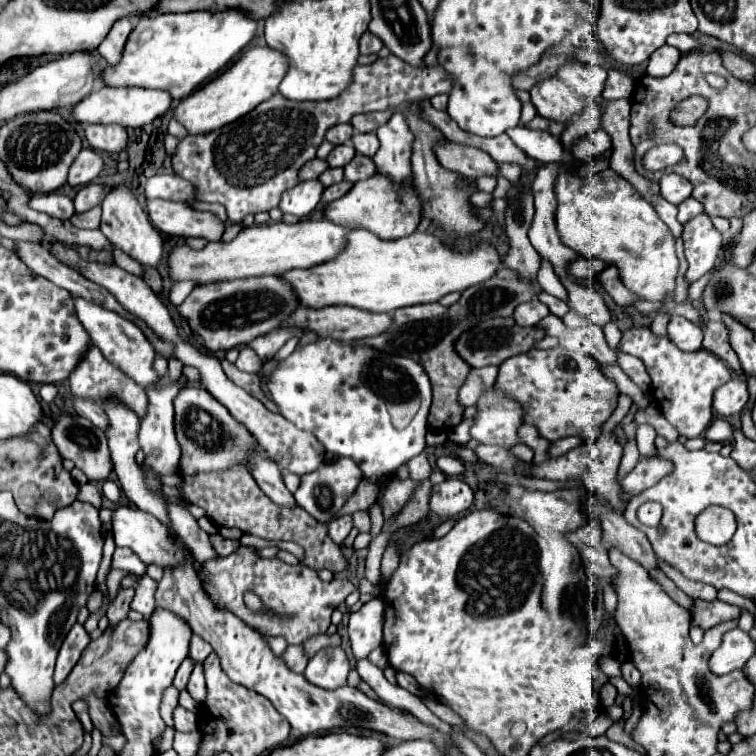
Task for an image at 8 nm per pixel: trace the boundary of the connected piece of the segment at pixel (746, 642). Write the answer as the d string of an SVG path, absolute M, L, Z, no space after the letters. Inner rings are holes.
M739 628L729 630L723 634L721 646L709 658L711 672L715 672L715 676L723 676L729 674L731 670L741 670L753 652L755 642L749 638L747 632Z

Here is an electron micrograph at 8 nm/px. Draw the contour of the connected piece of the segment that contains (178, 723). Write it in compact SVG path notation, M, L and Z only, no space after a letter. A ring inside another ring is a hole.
M181 706L175 708L173 720L175 720L175 730L179 730L179 732L195 732L197 730L197 716Z

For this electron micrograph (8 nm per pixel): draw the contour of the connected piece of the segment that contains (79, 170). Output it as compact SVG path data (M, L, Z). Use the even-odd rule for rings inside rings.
M93 148L81 150L69 170L69 184L85 186L85 184L93 182L101 174L101 170L103 170L103 156Z

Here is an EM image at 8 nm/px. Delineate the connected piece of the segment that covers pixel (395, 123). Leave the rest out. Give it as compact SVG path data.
M393 114L387 124L377 128L375 134L381 142L381 148L373 156L377 170L391 176L393 182L409 182L415 134L407 126L405 116Z

